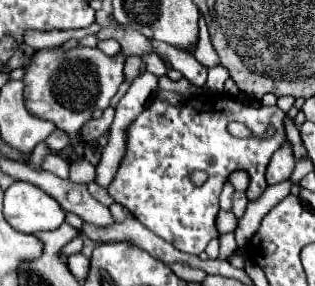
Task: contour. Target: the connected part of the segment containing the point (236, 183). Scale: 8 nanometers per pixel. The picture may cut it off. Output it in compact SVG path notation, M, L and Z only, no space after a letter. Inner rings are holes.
M237 170L237 172L233 172L233 174L229 176L229 182L233 184L233 188L235 188L237 192L245 192L247 186L249 186L249 176L247 176L247 172Z

